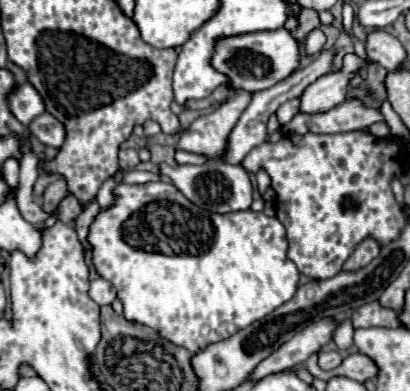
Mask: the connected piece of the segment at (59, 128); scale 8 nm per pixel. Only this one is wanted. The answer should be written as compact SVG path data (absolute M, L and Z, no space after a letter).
M43 113L43 117L37 117L35 121L31 121L31 125L27 127L31 137L39 139L41 143L59 149L67 137L65 125L59 123L51 113Z

